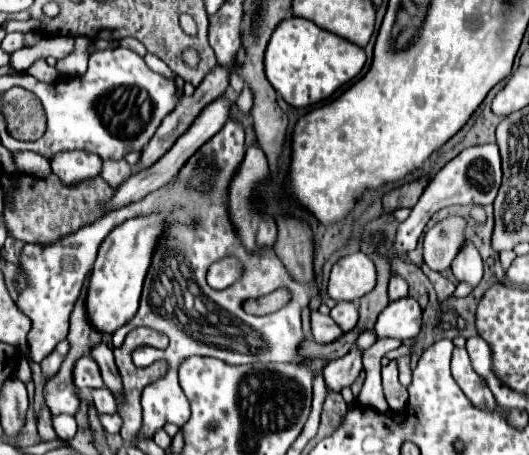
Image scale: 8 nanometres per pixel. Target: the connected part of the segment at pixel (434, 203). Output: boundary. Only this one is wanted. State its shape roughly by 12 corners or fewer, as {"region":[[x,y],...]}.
{"region":[[497,144],[445,164],[399,224],[389,258],[407,254],[429,218],[451,204],[491,204],[501,184]]}

